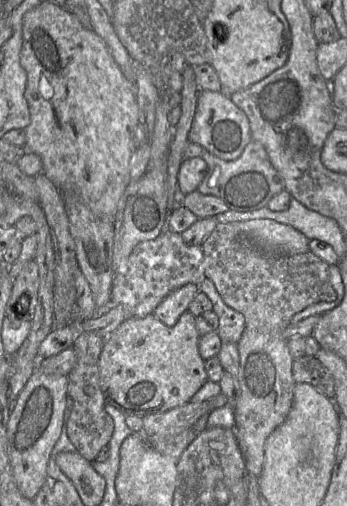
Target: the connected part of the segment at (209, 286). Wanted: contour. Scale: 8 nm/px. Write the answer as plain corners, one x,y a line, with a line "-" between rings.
206,278
199,285
199,292
205,293
213,304
212,311
219,319
217,332
222,343
238,343
245,328
244,315
225,304
211,280

